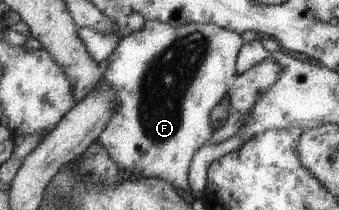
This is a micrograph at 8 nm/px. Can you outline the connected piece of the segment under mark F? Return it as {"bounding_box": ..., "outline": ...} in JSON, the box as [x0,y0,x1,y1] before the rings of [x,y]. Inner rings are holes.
{"bounding_box":[98,21,279,193],"outline":[[[144,21],[143,28],[126,32],[118,40],[118,46],[111,51],[107,68],[103,74],[108,87],[116,96],[115,112],[106,128],[98,136],[98,141],[106,148],[107,154],[120,167],[141,178],[161,177],[181,193],[189,192],[188,178],[190,160],[207,140],[222,143],[237,135],[252,106],[277,79],[279,67],[271,59],[258,62],[244,73],[237,74],[235,64],[242,48],[241,36],[235,31],[205,23],[191,23],[174,27],[159,21]],[[222,98],[228,100],[228,117],[219,127],[210,124],[209,114]]]}

